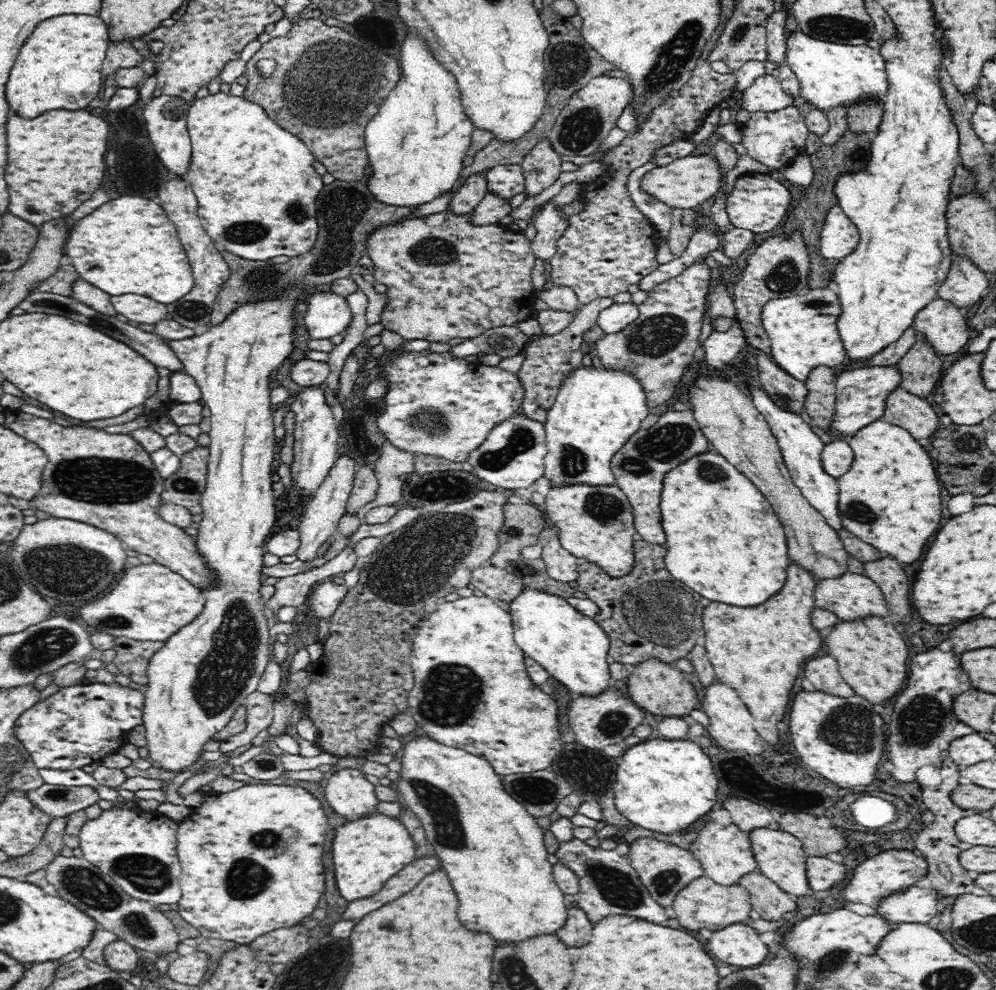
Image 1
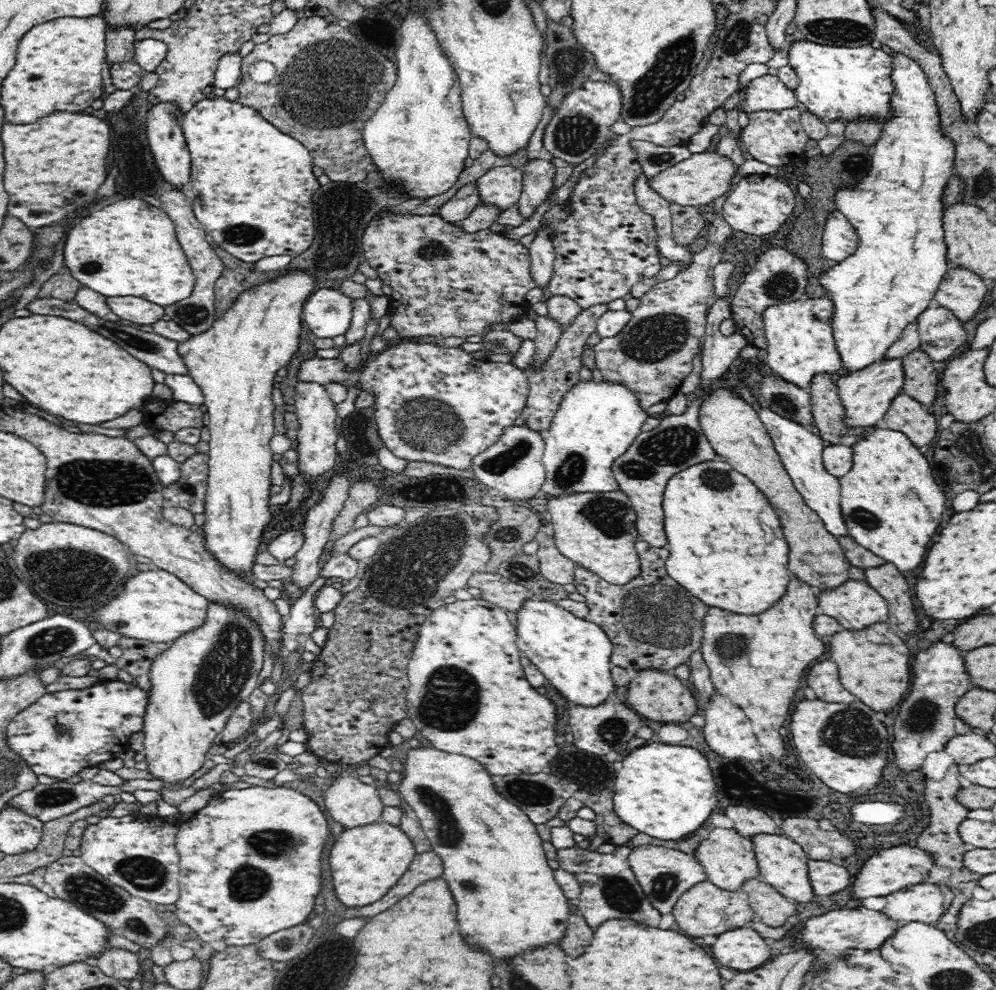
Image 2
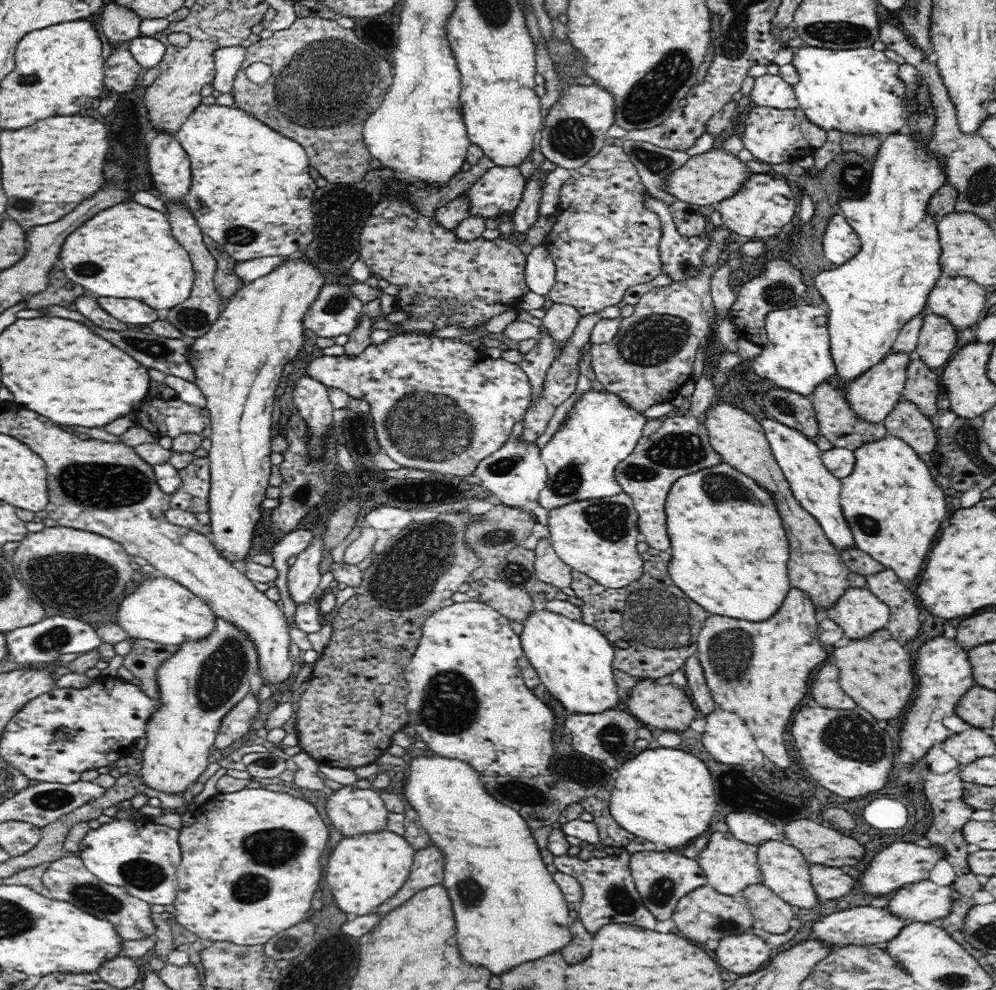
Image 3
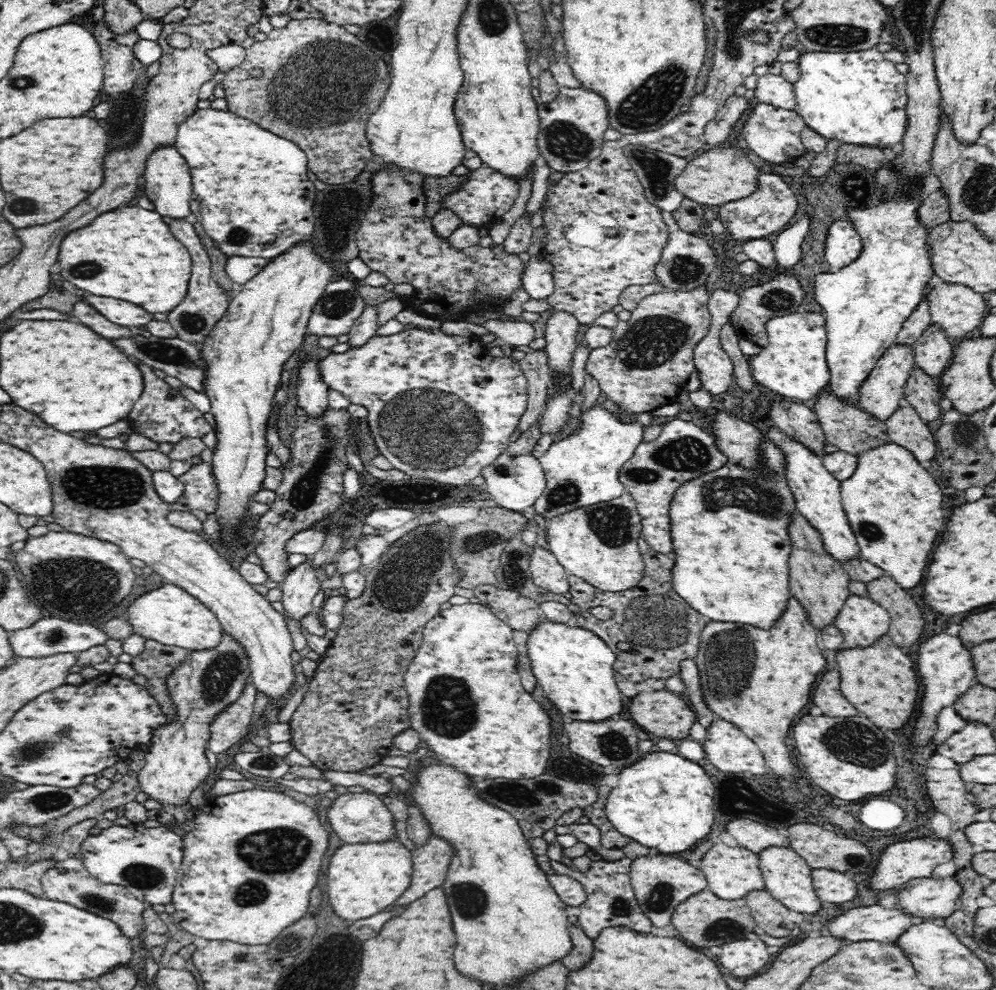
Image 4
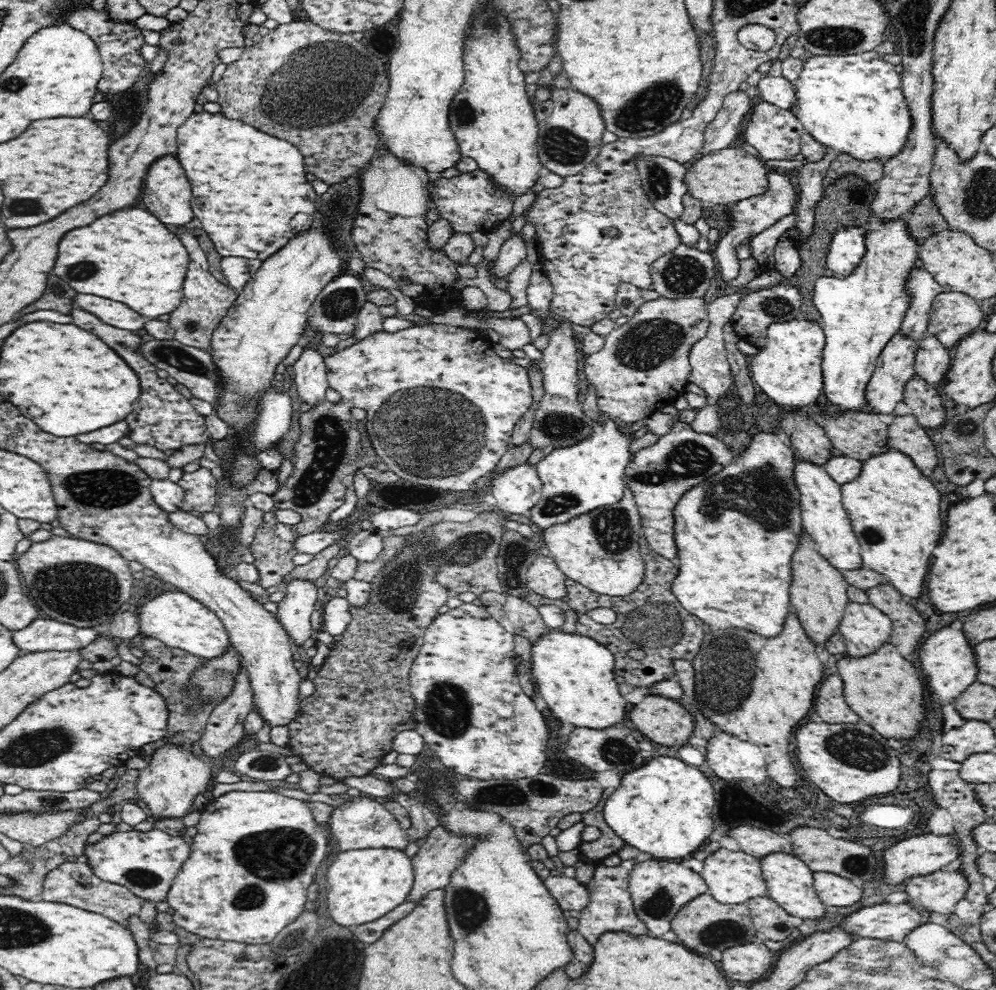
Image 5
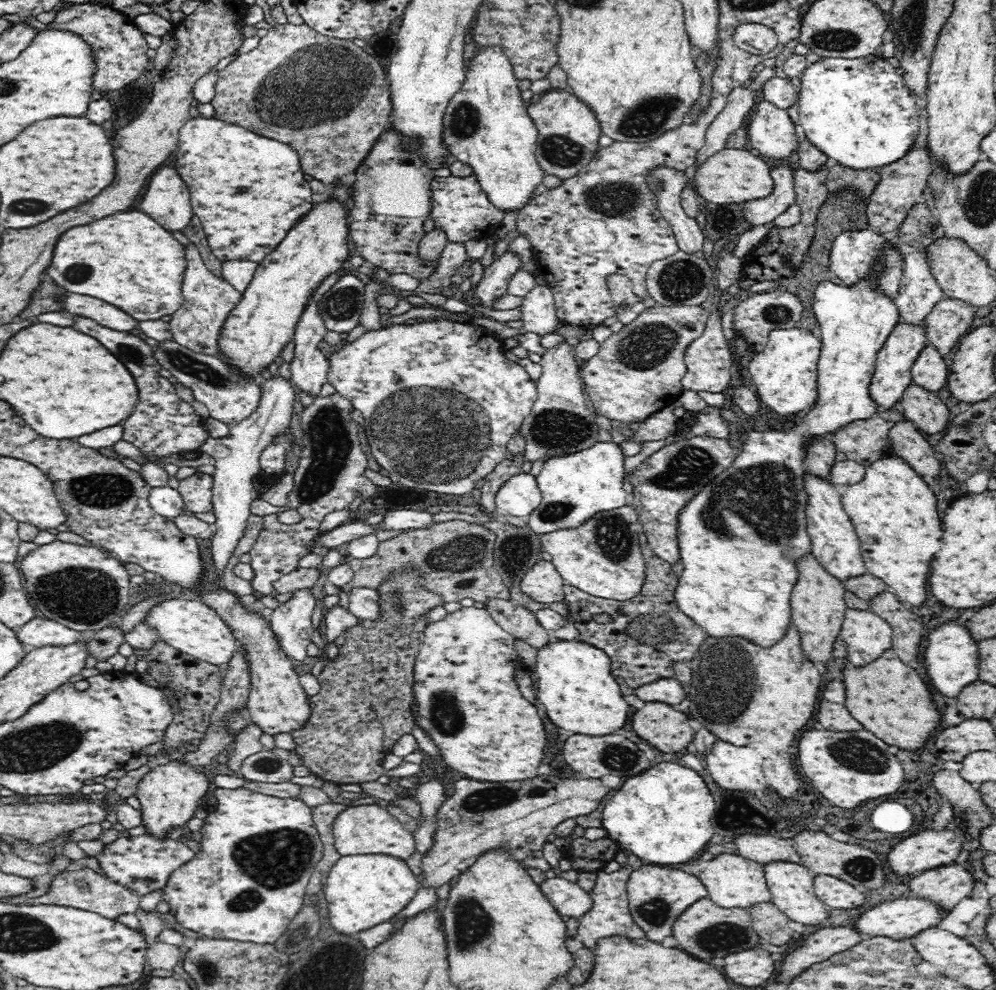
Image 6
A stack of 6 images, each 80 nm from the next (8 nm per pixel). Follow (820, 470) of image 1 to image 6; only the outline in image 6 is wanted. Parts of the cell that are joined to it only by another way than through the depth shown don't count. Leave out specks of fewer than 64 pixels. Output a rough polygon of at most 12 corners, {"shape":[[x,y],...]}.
{"shape":[[804,472],[811,552],[845,583],[866,574],[832,482]]}

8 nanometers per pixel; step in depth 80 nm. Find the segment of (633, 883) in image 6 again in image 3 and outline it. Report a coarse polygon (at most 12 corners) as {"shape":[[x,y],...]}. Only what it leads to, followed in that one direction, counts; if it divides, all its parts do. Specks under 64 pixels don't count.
{"shape":[[675,850],[634,852],[629,869],[660,922],[707,885],[696,859]]}

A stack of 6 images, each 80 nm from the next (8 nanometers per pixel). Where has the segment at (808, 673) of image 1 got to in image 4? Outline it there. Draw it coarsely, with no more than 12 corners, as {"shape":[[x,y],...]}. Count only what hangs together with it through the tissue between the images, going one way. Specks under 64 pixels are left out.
{"shape":[[840,672],[820,678],[812,698],[822,714],[851,718],[857,710],[840,694]]}

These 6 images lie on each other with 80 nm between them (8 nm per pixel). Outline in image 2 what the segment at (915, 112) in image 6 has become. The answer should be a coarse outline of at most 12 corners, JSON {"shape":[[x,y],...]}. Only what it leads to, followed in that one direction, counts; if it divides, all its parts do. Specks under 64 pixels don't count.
{"shape":[[791,39],[801,107],[892,118],[892,57]]}

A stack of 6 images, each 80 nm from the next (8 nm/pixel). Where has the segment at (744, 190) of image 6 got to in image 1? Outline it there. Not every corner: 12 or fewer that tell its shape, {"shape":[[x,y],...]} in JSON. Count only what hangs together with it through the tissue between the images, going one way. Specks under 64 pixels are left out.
{"shape":[[711,155],[678,158],[640,187],[672,209],[699,209],[724,187]]}

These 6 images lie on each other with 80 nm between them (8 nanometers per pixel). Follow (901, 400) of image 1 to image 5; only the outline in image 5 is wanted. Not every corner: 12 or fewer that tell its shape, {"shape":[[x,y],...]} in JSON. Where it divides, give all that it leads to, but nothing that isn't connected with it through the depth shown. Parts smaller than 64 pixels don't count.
{"shape":[[914,415],[888,426],[891,449],[920,470],[936,470],[938,452]]}

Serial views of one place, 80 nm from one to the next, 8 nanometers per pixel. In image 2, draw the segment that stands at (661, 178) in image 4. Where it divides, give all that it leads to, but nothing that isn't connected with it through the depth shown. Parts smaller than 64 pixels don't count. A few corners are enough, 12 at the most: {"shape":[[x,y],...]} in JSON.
{"shape":[[632,141],[641,171],[652,178],[690,158],[688,146]]}

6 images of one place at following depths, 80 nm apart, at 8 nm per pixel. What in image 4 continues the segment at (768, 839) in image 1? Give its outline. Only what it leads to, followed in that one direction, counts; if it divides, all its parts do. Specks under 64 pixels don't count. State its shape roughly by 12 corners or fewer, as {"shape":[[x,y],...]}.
{"shape":[[790,847],[764,848],[765,889],[790,911],[816,914],[809,864]]}

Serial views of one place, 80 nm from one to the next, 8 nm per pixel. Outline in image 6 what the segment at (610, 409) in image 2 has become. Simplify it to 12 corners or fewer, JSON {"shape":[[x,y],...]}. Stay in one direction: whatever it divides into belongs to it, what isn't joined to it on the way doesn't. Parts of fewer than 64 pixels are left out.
{"shape":[[614,441],[546,460],[539,535],[629,504]]}

